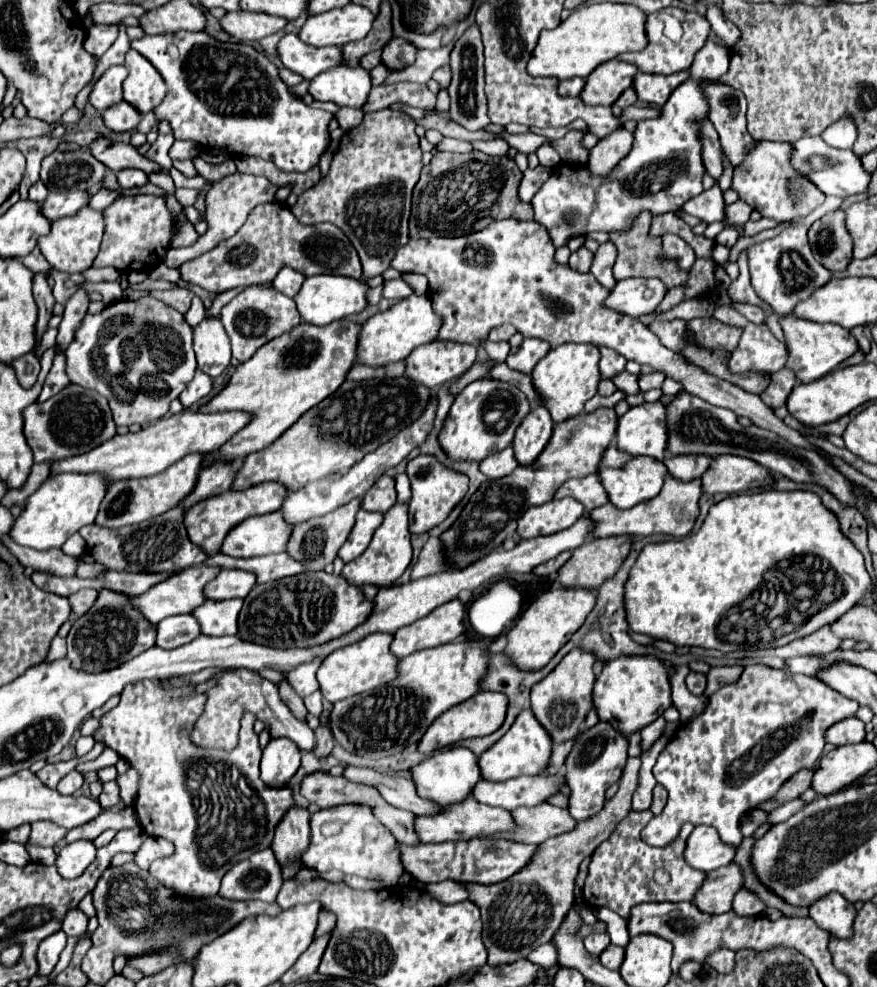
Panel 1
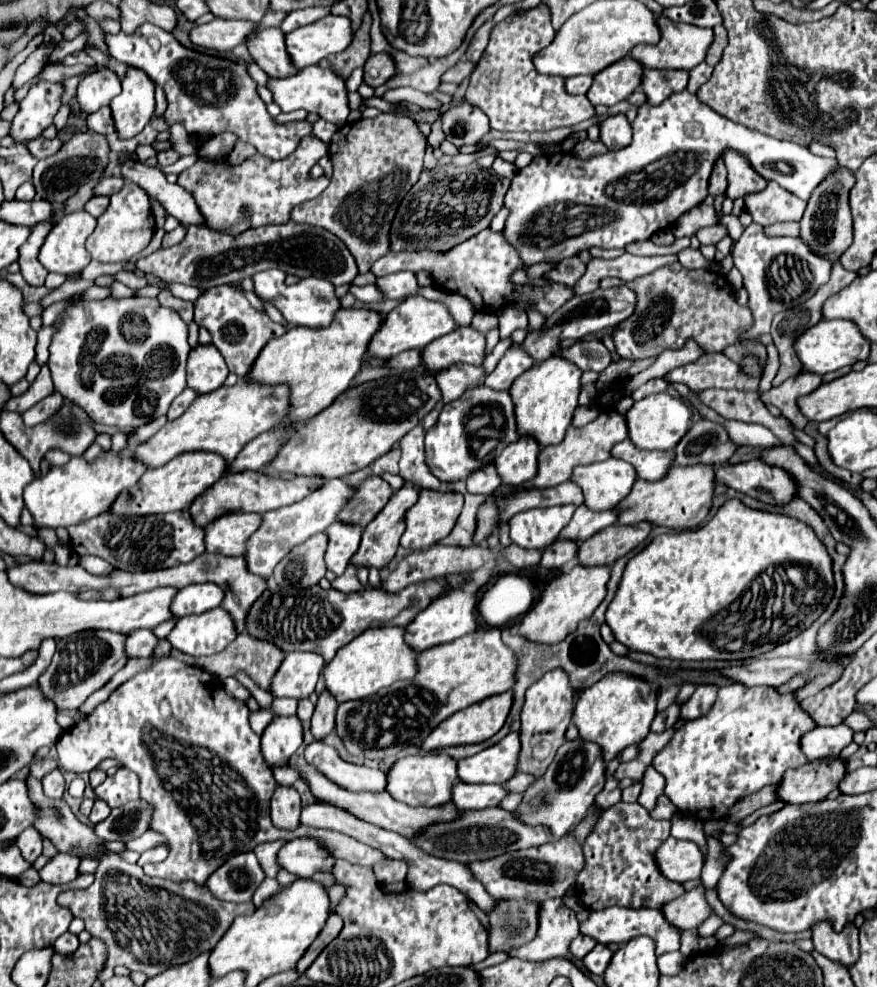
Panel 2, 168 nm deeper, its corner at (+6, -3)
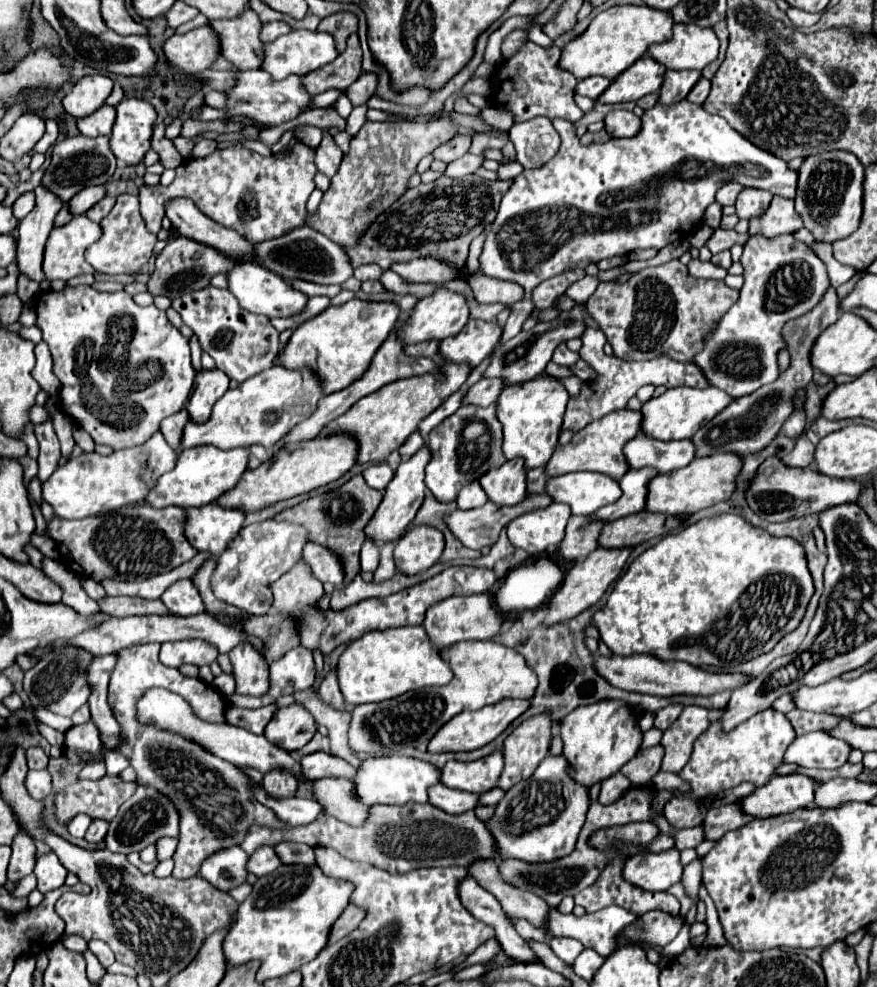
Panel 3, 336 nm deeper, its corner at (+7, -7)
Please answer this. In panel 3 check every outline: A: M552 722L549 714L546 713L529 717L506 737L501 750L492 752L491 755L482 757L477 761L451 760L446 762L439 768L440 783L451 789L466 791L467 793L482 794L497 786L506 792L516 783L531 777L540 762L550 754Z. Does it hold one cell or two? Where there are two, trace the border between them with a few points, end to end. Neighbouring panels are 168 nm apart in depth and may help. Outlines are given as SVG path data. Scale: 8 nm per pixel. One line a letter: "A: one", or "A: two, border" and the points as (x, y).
A: two, border (501, 750), (503, 766), (497, 779), (497, 785)

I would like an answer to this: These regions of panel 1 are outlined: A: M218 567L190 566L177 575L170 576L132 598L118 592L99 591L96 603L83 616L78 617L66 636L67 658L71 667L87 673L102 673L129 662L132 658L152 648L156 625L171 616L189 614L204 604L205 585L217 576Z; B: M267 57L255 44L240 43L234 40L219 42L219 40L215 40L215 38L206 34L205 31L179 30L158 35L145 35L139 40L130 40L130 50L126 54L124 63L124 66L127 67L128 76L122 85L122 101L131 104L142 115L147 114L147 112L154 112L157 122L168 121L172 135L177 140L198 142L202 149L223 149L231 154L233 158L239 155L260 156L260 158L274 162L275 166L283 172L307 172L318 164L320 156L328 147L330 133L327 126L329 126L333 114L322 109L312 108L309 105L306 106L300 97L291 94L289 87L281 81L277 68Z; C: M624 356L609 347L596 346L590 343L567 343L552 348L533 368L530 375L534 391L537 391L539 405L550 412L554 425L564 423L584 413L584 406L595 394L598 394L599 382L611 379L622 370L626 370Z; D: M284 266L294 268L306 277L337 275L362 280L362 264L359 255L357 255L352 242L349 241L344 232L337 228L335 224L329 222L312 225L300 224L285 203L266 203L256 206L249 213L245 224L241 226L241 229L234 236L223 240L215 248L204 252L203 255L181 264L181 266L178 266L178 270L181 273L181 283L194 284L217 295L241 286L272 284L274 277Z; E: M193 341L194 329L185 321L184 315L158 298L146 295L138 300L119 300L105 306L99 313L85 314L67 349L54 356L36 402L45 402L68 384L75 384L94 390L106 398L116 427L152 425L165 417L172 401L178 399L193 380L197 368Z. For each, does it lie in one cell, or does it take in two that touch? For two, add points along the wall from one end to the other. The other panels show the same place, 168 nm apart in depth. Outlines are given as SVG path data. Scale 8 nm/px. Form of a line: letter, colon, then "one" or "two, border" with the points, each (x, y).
A: two, border (131, 598), (128, 601), (129, 604), (147, 622), (155, 625)
B: two, border (130, 49), (138, 51), (158, 72), (166, 85), (166, 93), (154, 111)
C: two, border (597, 346), (599, 354), (597, 367), (602, 378)
D: one
E: two, border (61, 353), (64, 355), (64, 372), (70, 383)

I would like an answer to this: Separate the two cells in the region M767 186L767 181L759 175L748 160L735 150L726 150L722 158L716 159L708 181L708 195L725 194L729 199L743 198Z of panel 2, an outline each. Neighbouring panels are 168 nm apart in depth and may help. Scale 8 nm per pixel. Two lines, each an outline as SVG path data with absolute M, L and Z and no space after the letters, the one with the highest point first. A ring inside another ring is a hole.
M726 150L722 161L727 170L726 197L729 199L743 198L744 195L761 191L767 186L766 179L759 175L745 156L738 151Z
M722 158L716 159L708 181L708 195L718 196L725 194L727 189L727 170Z

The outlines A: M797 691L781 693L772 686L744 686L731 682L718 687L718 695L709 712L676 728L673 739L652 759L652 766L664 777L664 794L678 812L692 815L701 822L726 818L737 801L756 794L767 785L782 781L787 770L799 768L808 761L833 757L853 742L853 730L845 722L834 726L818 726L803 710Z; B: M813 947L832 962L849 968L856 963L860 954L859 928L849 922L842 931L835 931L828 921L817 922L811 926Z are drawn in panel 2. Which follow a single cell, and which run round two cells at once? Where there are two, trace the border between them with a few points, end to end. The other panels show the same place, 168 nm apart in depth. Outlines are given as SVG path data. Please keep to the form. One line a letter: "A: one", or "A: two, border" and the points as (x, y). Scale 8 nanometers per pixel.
A: two, border (818, 726), (812, 728), (800, 739), (802, 753), (808, 760)
B: one

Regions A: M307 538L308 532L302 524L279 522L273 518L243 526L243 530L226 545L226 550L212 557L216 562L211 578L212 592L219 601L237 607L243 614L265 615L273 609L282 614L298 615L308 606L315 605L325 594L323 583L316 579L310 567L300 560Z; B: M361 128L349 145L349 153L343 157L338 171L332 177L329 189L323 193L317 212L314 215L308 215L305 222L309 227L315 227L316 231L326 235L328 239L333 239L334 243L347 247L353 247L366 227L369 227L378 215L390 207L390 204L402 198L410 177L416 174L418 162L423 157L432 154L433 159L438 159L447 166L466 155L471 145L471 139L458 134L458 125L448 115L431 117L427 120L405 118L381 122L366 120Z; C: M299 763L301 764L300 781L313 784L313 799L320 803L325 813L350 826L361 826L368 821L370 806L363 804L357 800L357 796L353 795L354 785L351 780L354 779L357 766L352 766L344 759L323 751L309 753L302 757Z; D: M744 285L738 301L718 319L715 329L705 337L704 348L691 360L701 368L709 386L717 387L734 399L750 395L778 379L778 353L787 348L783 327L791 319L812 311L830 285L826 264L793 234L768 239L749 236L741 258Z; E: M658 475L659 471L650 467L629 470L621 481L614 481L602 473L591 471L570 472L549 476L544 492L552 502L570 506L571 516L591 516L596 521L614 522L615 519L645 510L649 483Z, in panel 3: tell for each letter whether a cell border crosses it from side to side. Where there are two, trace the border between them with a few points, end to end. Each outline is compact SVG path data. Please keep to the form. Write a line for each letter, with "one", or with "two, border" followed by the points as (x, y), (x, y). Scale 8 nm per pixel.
A: two, border (299, 560), (270, 586), (272, 608)
B: two, border (458, 135), (440, 144), (432, 153)
C: two, border (350, 780), (342, 776), (329, 775), (317, 778), (312, 783)
D: one
E: two, border (619, 481), (621, 494), (613, 502), (601, 506), (591, 516)

